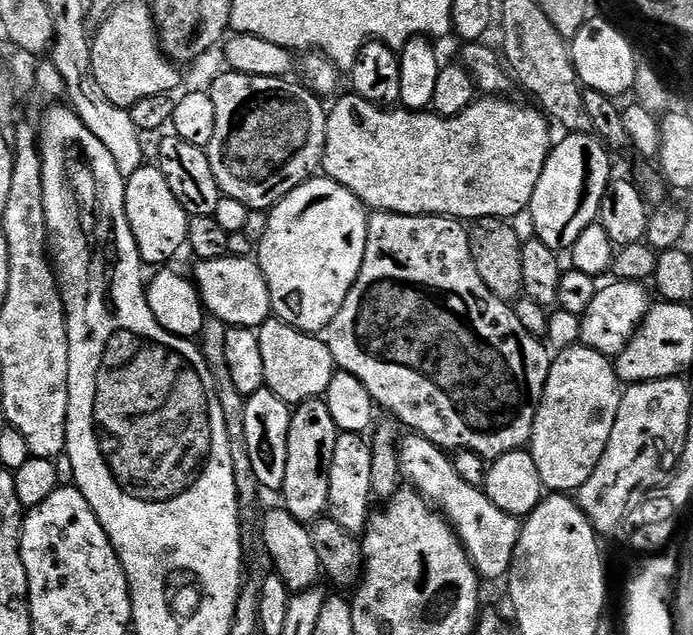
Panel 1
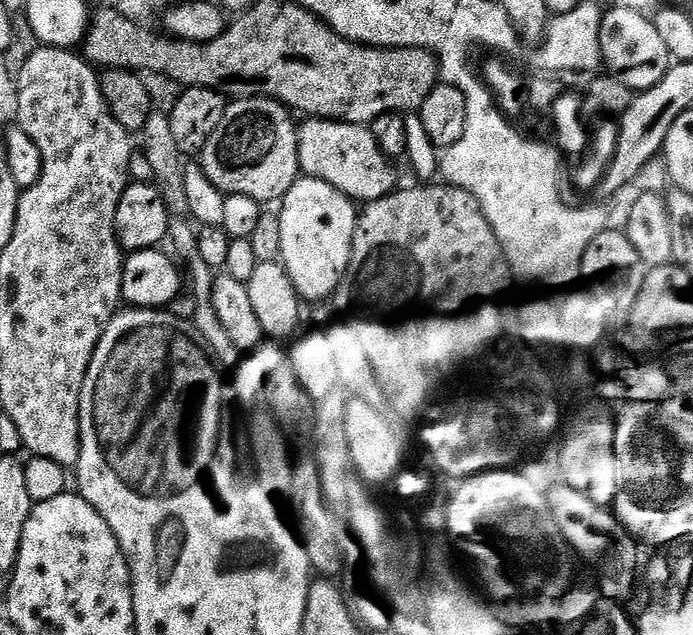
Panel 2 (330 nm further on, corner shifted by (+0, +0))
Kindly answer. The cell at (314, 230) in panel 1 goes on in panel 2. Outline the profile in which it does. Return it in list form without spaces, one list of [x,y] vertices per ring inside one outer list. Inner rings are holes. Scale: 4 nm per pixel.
[[[304,176],[298,178],[290,186],[290,190],[284,193],[280,204],[280,257],[278,257],[279,263],[284,269],[284,273],[290,278],[290,282],[294,286],[296,295],[300,297],[301,301],[308,302],[308,300],[316,300],[312,302],[324,302],[324,300],[333,295],[336,291],[336,287],[339,286],[340,281],[344,278],[344,271],[347,268],[347,263],[350,262],[351,242],[354,238],[355,220],[357,216],[357,205],[348,197],[344,196],[337,188],[330,186],[325,180],[315,180],[312,176]]]

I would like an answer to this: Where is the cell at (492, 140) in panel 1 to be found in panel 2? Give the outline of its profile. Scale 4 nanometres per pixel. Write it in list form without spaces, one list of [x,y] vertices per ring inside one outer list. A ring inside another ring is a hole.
[[[308,118],[303,122],[296,134],[296,145],[304,176],[325,180],[353,202],[380,199],[397,187],[393,161],[378,146],[371,127],[323,118]]]

